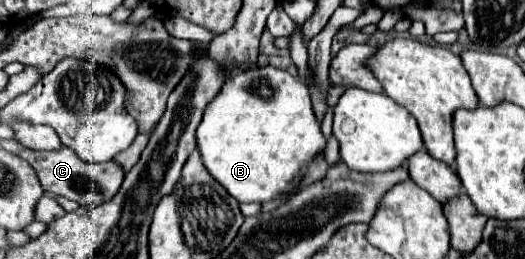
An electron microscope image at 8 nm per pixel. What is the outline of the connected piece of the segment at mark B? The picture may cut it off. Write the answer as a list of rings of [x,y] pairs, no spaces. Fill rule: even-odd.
[[[252,65],[240,73],[234,73],[216,97],[208,103],[204,117],[196,131],[196,143],[204,167],[208,173],[238,201],[238,203],[266,203],[292,191],[308,163],[324,149],[326,141],[320,131],[320,123],[312,113],[308,89],[300,79],[294,79],[288,71],[272,65]]]

